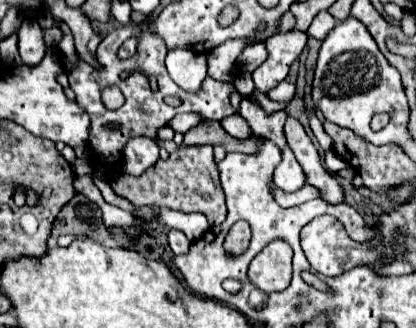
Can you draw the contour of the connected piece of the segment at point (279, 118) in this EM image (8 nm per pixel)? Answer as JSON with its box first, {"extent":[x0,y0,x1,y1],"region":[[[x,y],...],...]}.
{"extent":[239,98,287,148],"region":[[[241,98],[239,114],[247,120],[247,124],[253,132],[265,134],[265,138],[273,140],[279,148],[287,146],[287,140],[285,140],[285,134],[283,134],[283,124],[285,124],[287,114],[283,110],[273,112],[273,114],[265,114],[249,98]]]}

